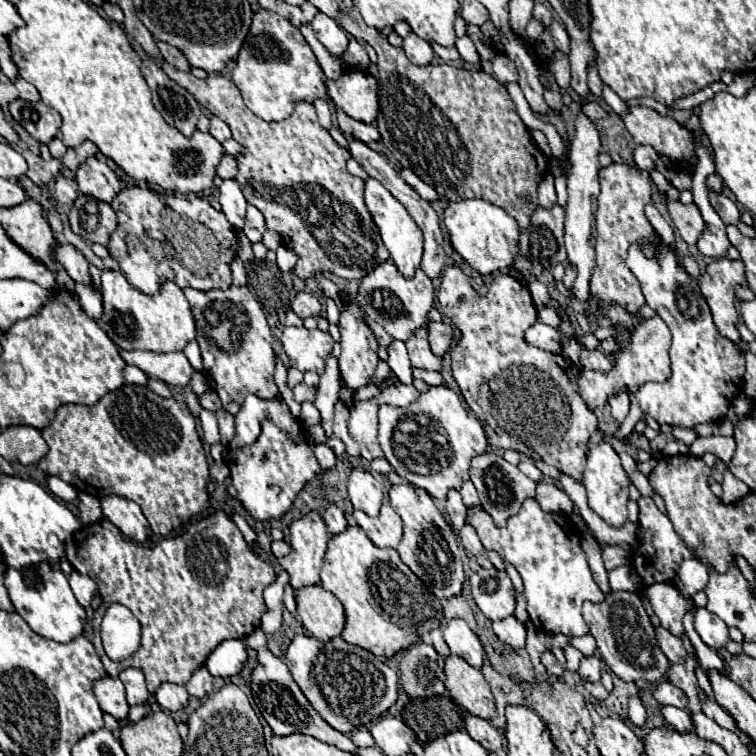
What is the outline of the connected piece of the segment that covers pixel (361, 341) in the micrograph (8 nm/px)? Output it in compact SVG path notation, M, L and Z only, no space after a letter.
M349 298L349 306L341 310L341 356L339 370L347 388L357 390L373 380L379 356L377 340L369 326L363 322L363 310Z

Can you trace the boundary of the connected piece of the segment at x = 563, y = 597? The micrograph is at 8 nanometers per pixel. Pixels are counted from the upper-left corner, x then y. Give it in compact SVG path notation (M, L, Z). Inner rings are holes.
M527 498L523 502L519 514L515 514L513 518L509 518L509 522L505 522L505 526L497 526L493 522L491 514L487 514L481 506L471 506L469 508L469 512L467 512L467 524L471 524L475 528L475 532L479 534L485 550L495 550L505 562L509 562L511 566L515 566L515 570L521 574L523 584L525 584L527 612L529 612L531 622L539 630L545 630L549 634L563 634L567 638L589 634L589 626L585 626L585 620L583 620L583 614L581 614L581 606L583 606L585 600L603 602L605 594L599 590L599 586L593 580L593 574L589 570L585 552L581 548L581 532L571 522L569 516L543 512L541 506L539 506L539 502L535 498Z

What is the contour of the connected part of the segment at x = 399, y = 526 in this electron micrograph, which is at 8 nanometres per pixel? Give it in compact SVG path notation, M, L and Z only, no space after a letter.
M385 502L381 506L379 516L371 518L361 510L353 512L355 522L365 530L365 534L369 536L369 540L379 546L379 548L395 548L403 536L403 522L399 518L399 514Z

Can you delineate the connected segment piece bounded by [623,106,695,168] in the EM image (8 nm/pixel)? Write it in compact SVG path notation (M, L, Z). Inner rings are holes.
M635 106L629 108L623 122L635 144L653 146L659 156L667 156L671 160L673 168L683 168L695 156L691 132L669 116L663 118L651 108Z

